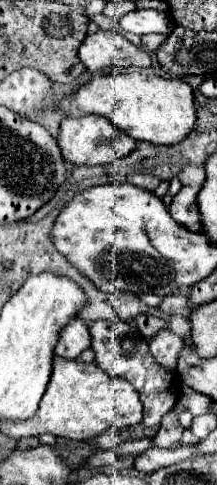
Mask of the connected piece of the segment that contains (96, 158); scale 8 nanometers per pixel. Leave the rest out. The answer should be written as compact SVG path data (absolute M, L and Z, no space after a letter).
M87 115L79 119L65 117L59 127L57 145L63 159L73 165L107 165L127 157L135 149L135 139L131 139L123 131L117 131L117 127L109 119L103 119L101 115Z

